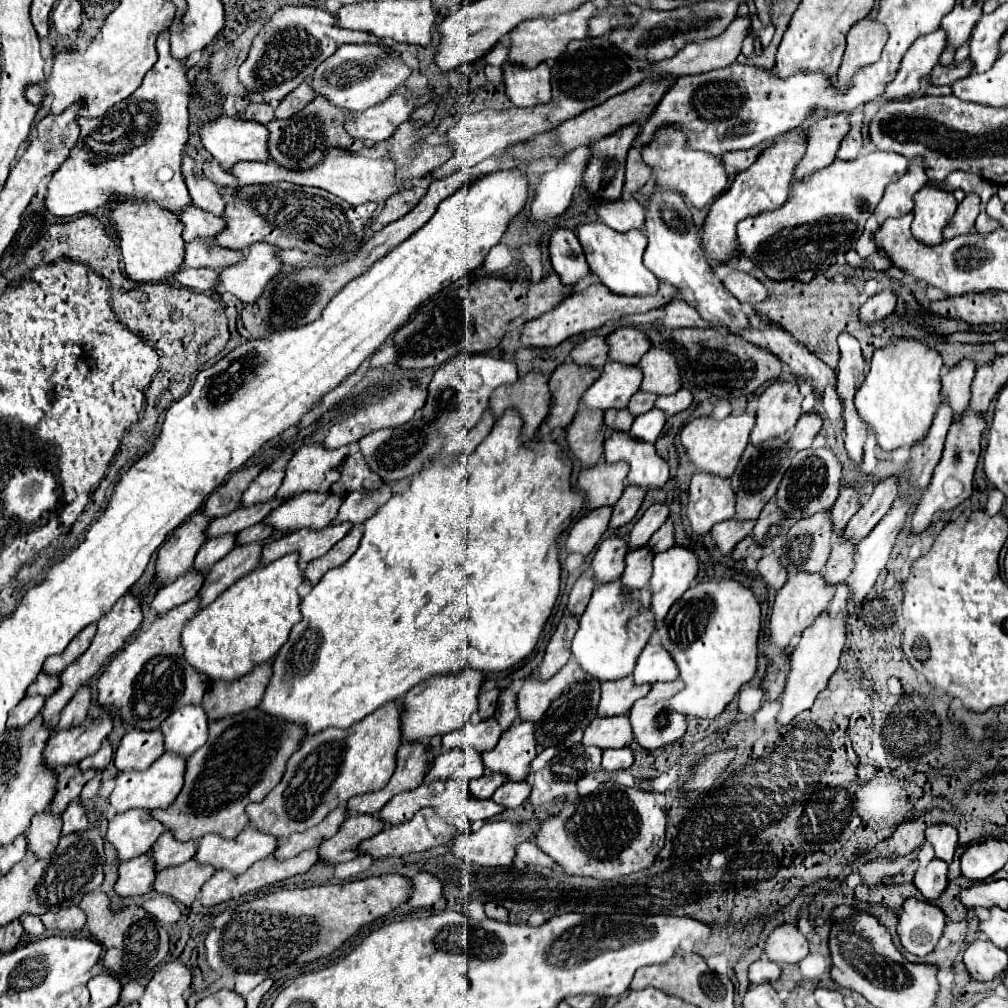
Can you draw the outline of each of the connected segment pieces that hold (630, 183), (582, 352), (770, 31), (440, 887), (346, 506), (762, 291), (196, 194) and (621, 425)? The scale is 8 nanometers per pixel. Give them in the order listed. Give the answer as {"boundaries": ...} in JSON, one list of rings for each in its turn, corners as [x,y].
{"boundaries":[[[[630,148],[628,152],[628,162],[626,162],[626,182],[624,182],[624,192],[628,196],[636,194],[652,176],[652,170],[644,164],[642,156],[638,150]]],[[[588,338],[586,342],[578,344],[570,352],[570,360],[578,366],[590,366],[590,368],[602,368],[608,362],[608,346],[604,338]]],[[[752,15],[752,29],[753,34],[758,36],[761,45],[763,47],[768,46],[775,33],[775,26],[772,21],[766,24],[761,22],[756,15]]],[[[420,872],[412,878],[414,884],[414,894],[410,898],[410,906],[418,908],[418,906],[432,906],[442,898],[444,892],[444,882],[430,874],[430,872]]],[[[384,484],[376,492],[352,492],[352,494],[348,494],[346,500],[342,502],[340,510],[338,510],[338,516],[332,520],[332,526],[342,524],[342,522],[350,522],[352,526],[364,524],[364,520],[368,520],[372,514],[376,514],[376,508],[386,504],[388,498],[392,498],[388,484]]],[[[736,272],[728,278],[722,280],[724,286],[742,302],[748,302],[748,304],[758,304],[766,298],[766,286],[764,282],[760,282],[758,278],[746,274],[746,272]]],[[[196,176],[196,178],[186,178],[186,186],[190,190],[190,196],[192,196],[192,202],[194,206],[200,206],[202,210],[208,210],[216,216],[222,216],[224,214],[224,208],[226,208],[226,202],[218,190],[218,186],[204,178],[204,176]]],[[[608,410],[604,412],[604,424],[616,432],[628,432],[632,426],[634,416],[628,414],[628,410]]]]}

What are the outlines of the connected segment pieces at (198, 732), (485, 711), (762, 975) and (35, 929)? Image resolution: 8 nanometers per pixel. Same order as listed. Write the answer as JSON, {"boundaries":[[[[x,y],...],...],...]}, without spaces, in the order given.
{"boundaries":[[[[184,706],[184,708],[178,708],[176,712],[172,712],[172,716],[168,716],[168,720],[164,720],[164,724],[160,726],[160,730],[164,734],[164,750],[166,752],[176,752],[178,756],[186,756],[188,758],[208,738],[206,714],[204,714],[202,706]]],[[[498,688],[488,690],[488,692],[482,692],[482,694],[478,696],[478,702],[480,702],[480,706],[478,706],[478,716],[480,716],[480,718],[488,720],[488,718],[494,716],[498,696],[500,696],[500,690],[498,690]]],[[[756,960],[748,970],[748,978],[752,984],[776,982],[780,976],[782,976],[780,966],[776,962],[770,962],[770,960]]],[[[24,914],[24,916],[20,916],[20,924],[24,926],[26,934],[40,936],[40,934],[44,932],[44,926],[42,926],[40,918],[36,918],[36,916],[32,916],[32,914]]]]}

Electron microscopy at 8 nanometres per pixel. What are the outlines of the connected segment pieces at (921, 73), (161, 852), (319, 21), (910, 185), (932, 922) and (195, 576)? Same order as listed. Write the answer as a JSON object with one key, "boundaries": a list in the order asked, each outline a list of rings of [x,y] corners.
{"boundaries":[[[[942,30],[920,36],[904,54],[904,60],[900,62],[896,76],[886,84],[882,98],[902,100],[916,94],[920,90],[922,78],[932,72],[932,68],[938,62],[938,56],[944,52],[944,44],[946,36]]],[[[164,832],[152,846],[152,858],[156,872],[188,862],[196,854],[196,842],[178,842],[170,832]]],[[[282,6],[266,20],[254,38],[250,54],[240,66],[238,80],[244,84],[246,94],[260,92],[264,102],[278,104],[290,90],[304,82],[304,78],[312,76],[312,72],[338,50],[338,46],[346,42],[378,44],[378,40],[368,32],[340,28],[328,10],[310,6]]],[[[920,156],[910,158],[908,164],[908,172],[904,176],[900,176],[898,182],[888,184],[878,208],[876,208],[876,216],[878,216],[878,224],[882,224],[884,218],[898,218],[904,216],[908,212],[912,212],[914,208],[914,194],[918,190],[922,190],[928,182],[928,176],[924,172],[924,160],[920,160]]],[[[908,898],[898,918],[898,938],[910,954],[926,956],[936,948],[944,926],[946,916],[938,906]]],[[[190,570],[186,576],[178,578],[176,582],[164,586],[156,598],[152,600],[152,608],[158,616],[162,616],[162,612],[170,612],[172,608],[184,604],[186,600],[192,600],[196,596],[196,592],[200,590],[204,582],[204,574],[196,572],[196,570]]]]}

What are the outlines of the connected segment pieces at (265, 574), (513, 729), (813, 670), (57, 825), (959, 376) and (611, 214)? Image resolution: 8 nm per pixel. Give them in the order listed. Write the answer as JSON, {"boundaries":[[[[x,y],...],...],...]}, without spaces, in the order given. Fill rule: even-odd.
{"boundaries":[[[[286,554],[268,566],[258,566],[254,572],[234,582],[210,606],[198,610],[184,626],[184,660],[188,660],[196,672],[206,674],[208,680],[224,682],[238,680],[252,672],[256,664],[272,660],[286,644],[292,626],[302,620],[298,596],[302,580],[298,554]]],[[[530,722],[512,724],[500,738],[494,750],[488,750],[482,754],[484,768],[488,772],[500,772],[506,776],[506,782],[520,782],[528,774],[530,762],[536,758],[536,740],[534,740],[534,726]]],[[[826,612],[802,634],[802,640],[790,654],[790,672],[786,676],[786,686],[784,694],[780,700],[780,712],[778,712],[778,724],[786,726],[792,722],[792,718],[804,710],[808,710],[814,704],[814,698],[818,692],[826,688],[826,682],[830,674],[838,668],[838,658],[844,648],[844,638],[846,638],[846,628],[844,628],[844,618],[838,620],[828,620]]],[[[42,812],[32,818],[30,828],[26,830],[26,842],[28,850],[40,860],[44,856],[52,856],[56,850],[58,838],[62,830],[62,818],[54,816],[50,812]]],[[[962,360],[958,366],[954,366],[950,372],[946,372],[942,376],[942,402],[940,402],[940,406],[948,404],[952,408],[954,422],[958,422],[962,412],[968,408],[974,368],[976,368],[974,362]]],[[[628,198],[626,202],[596,202],[594,204],[596,212],[602,216],[604,224],[608,224],[610,228],[618,230],[618,232],[628,232],[632,228],[644,230],[644,218],[646,218],[646,210],[634,200]]]]}

